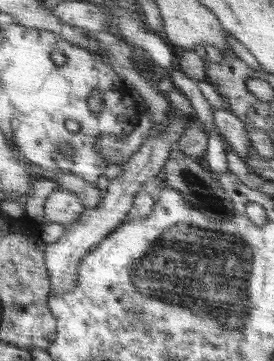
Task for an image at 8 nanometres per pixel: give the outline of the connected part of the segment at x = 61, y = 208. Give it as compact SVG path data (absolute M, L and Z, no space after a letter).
M55 189L44 206L45 220L50 223L69 225L86 209L76 193L68 189Z

